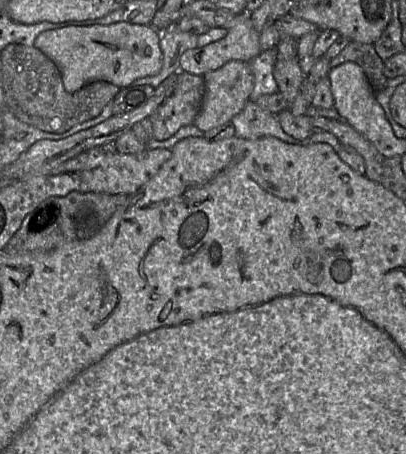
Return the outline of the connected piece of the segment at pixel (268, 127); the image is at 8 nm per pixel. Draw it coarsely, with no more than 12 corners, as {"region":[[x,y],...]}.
{"region":[[252,100],[231,119],[234,136],[300,142]]}

